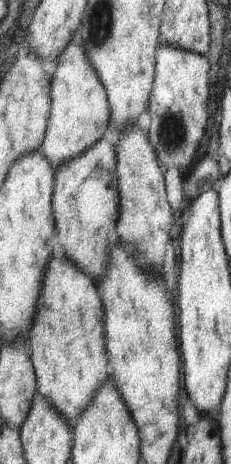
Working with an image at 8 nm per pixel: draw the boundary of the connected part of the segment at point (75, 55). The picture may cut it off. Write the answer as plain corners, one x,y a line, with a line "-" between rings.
78,34
74,35
69,46
59,56
52,76
52,108
47,126
46,138
40,150
47,156
53,170
87,152
99,140
108,137
111,129
111,104
107,88
99,78
99,72
89,62
85,48
81,46

